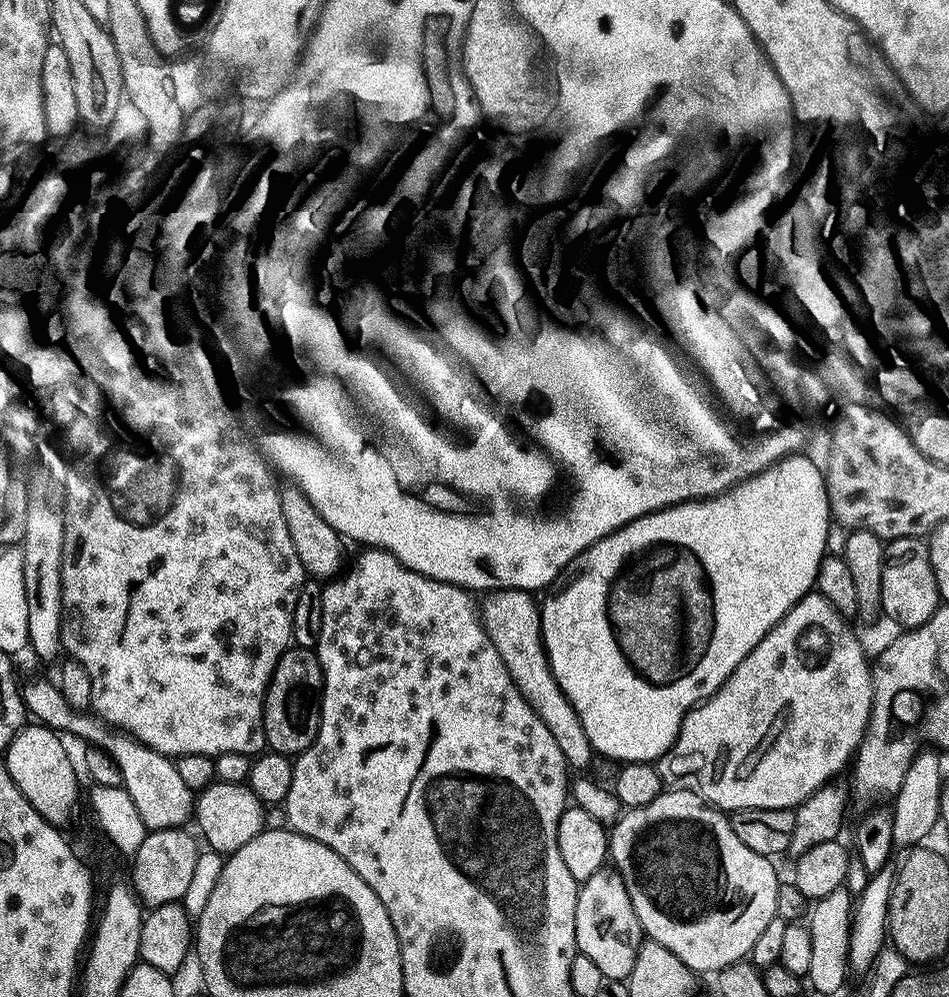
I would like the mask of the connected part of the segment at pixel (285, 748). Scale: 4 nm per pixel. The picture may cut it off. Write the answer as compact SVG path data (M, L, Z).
M289 647L282 654L264 695L264 739L273 752L295 758L314 742L320 725L320 703L324 697L324 671L315 651Z

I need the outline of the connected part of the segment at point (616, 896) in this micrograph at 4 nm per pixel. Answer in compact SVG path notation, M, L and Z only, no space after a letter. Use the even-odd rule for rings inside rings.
M601 870L579 885L574 910L574 934L577 953L590 958L590 962L602 970L605 981L627 981L636 951L640 949L642 929L619 872Z

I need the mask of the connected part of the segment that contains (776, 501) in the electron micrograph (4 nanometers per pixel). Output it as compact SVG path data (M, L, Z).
M804 454L785 456L777 464L772 464L765 472L735 484L720 496L708 500L690 500L686 504L676 504L661 512L651 512L594 542L578 558L560 573L555 581L557 592L548 596L540 604L540 621L544 635L544 648L548 651L548 661L554 678L563 693L574 706L593 753L609 756L619 762L655 762L667 752L669 746L680 733L680 724L685 714L697 704L713 696L724 684L729 674L762 642L771 628L792 609L796 603L813 591L818 574L818 566L826 555L827 532L830 525L828 511L828 486L825 473L810 462Z

